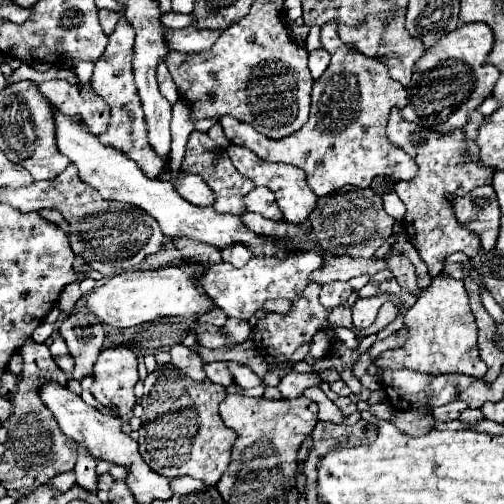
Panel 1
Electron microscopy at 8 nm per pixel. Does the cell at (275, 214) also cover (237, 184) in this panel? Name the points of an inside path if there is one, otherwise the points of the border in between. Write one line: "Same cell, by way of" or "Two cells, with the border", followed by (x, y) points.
Two cells, with the border (246, 211), (246, 207), (244, 206), (242, 198), (244, 196), (247, 196), (247, 193), (250, 193), (256, 186)

